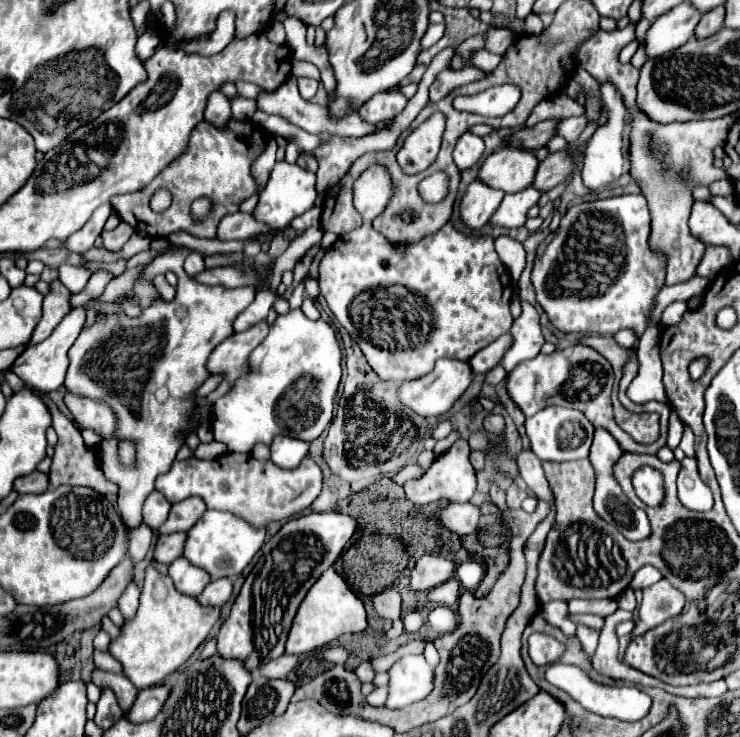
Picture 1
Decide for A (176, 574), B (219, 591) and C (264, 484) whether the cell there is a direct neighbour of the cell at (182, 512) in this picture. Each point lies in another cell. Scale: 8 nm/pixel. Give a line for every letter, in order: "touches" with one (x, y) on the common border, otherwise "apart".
A: apart
B: apart
C: touches (191, 496)

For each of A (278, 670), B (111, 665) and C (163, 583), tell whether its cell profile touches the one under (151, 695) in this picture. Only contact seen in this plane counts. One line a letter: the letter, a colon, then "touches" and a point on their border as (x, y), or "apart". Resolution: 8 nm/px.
A: apart
B: apart
C: touches (151, 686)

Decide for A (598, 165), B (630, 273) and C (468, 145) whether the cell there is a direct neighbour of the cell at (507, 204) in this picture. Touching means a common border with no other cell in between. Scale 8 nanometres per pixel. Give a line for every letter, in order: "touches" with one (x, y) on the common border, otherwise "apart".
A: apart
B: apart
C: apart

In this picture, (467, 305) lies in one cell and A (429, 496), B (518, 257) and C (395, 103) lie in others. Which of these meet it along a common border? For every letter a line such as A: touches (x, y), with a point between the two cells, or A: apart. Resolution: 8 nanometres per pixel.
A: apart
B: touches (502, 263)
C: apart

